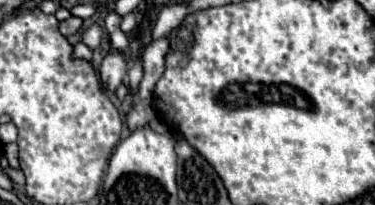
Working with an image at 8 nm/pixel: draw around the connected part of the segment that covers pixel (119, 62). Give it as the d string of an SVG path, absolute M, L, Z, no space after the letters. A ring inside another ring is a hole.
M113 49L105 55L101 69L99 69L99 77L101 77L101 83L107 93L113 93L123 83L127 69L129 69L129 61L125 59L125 55L121 51Z

